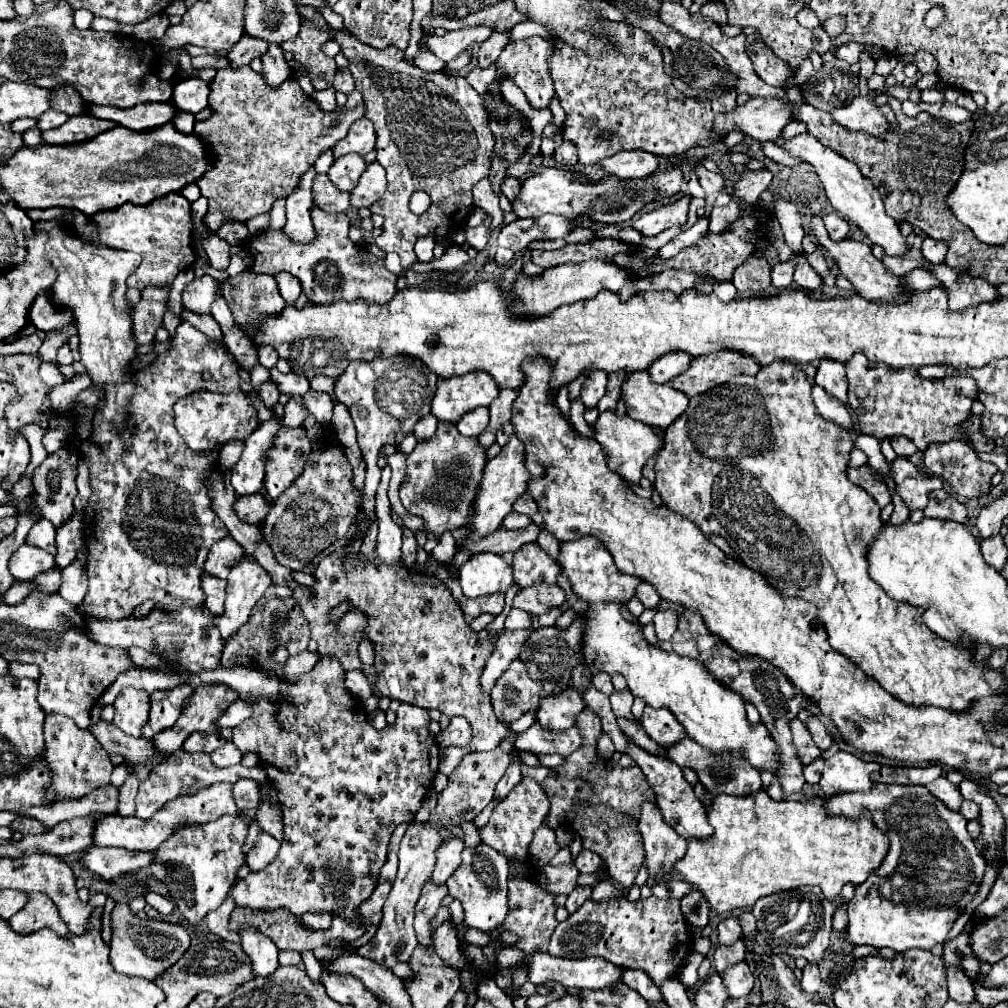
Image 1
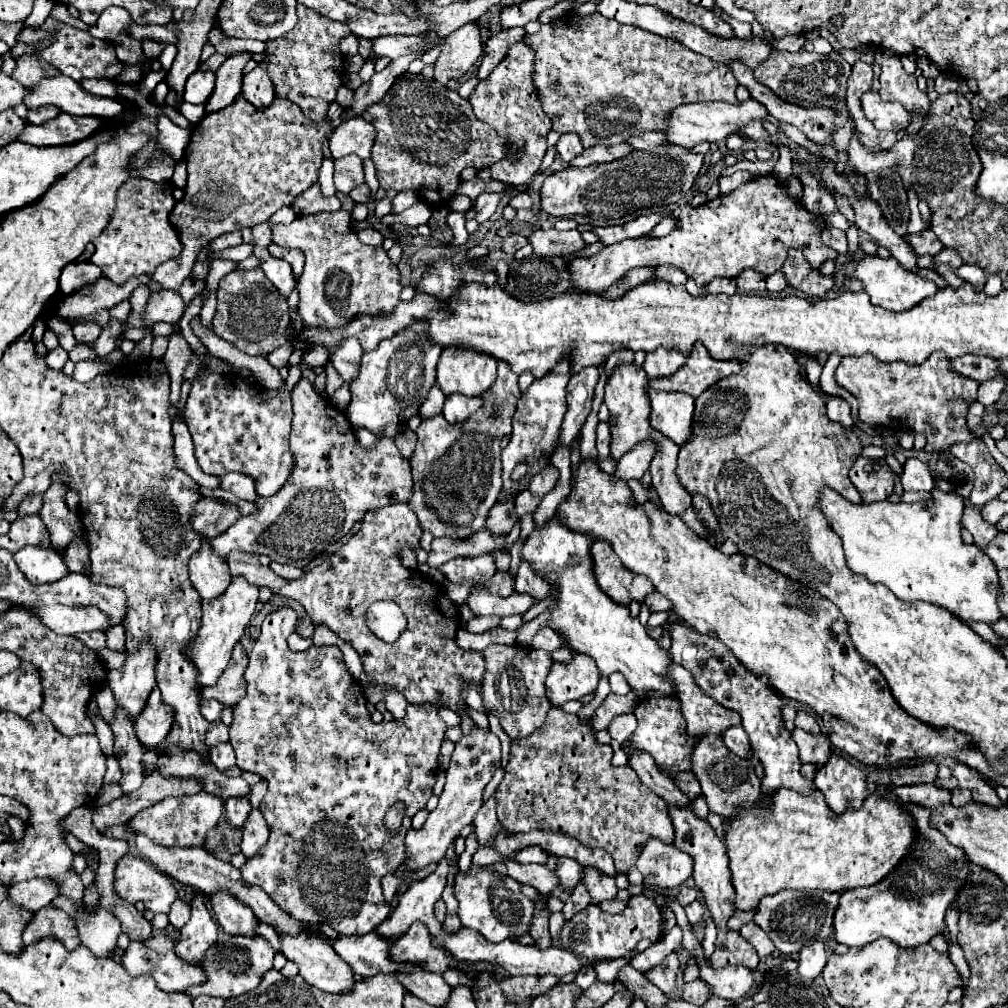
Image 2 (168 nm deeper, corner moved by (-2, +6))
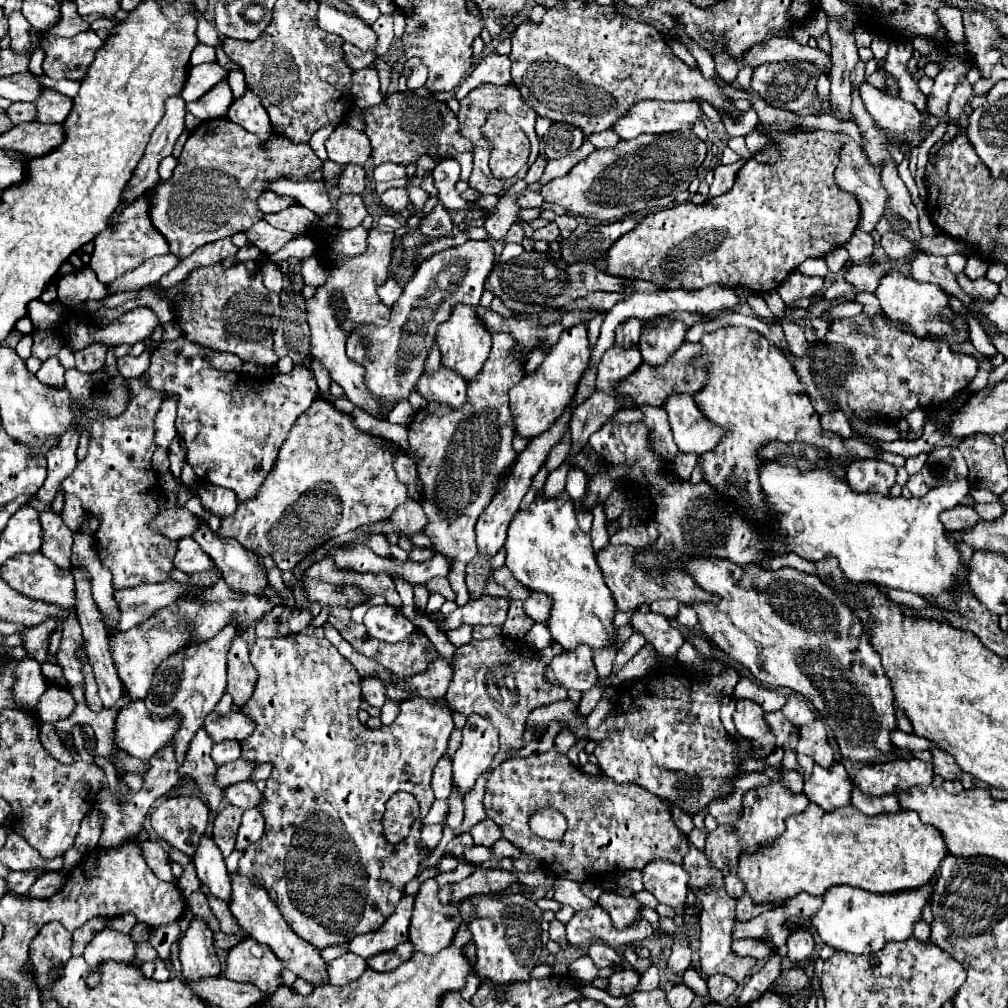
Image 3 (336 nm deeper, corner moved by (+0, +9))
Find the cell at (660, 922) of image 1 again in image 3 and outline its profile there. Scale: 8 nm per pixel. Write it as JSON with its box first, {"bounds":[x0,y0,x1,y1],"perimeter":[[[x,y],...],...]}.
{"bounds":[567,906,653,948],"perimeter":[[[601,906],[575,912],[575,916],[567,922],[567,940],[573,946],[603,942],[615,948],[627,948],[629,944],[637,944],[653,934],[651,924],[645,918],[639,918],[631,926],[617,930]]]}

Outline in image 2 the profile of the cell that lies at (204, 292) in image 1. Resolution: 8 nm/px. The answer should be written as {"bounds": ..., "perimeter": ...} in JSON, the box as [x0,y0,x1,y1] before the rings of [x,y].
{"bounds":[143,291,183,329],"perimeter":[[[177,291],[151,293],[143,311],[143,325],[151,329],[155,323],[177,323],[183,315],[183,299]]]}

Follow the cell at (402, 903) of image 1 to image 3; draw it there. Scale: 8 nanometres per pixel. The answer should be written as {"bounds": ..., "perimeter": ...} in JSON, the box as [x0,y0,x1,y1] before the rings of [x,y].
{"bounds":[453,714,497,796],"perimeter":[[[479,714],[467,716],[461,746],[453,756],[453,788],[461,796],[469,794],[479,774],[483,774],[491,766],[497,752],[497,730]]]}

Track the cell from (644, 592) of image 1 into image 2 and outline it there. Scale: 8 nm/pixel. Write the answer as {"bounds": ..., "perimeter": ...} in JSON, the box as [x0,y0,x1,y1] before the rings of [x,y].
{"bounds":[645,591,671,611],"perimeter":[[[653,591],[651,597],[645,599],[645,605],[647,605],[651,611],[667,611],[667,609],[671,609],[671,601],[665,599],[665,597],[663,597],[661,593],[657,593],[657,591]]]}

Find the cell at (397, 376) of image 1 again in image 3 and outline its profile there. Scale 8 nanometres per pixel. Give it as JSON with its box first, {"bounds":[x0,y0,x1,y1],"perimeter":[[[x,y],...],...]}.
{"bounds":[347,240,493,412],"perimeter":[[[467,240],[457,248],[433,254],[415,268],[415,274],[405,284],[401,298],[393,304],[391,320],[385,328],[367,326],[361,332],[349,334],[347,354],[365,366],[365,384],[371,394],[383,402],[383,412],[389,412],[399,400],[407,400],[409,394],[417,390],[423,364],[429,350],[435,346],[437,328],[451,316],[453,308],[459,302],[479,308],[483,284],[493,266],[493,254],[491,244],[485,240]]]}

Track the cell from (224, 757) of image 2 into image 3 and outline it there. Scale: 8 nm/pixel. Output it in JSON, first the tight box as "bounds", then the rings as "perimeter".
{"bounds":[211,740,241,766],"perimeter":[[[225,740],[225,742],[213,744],[211,758],[215,760],[217,766],[221,766],[221,764],[227,764],[227,762],[237,760],[239,750],[241,750],[241,748],[239,748],[239,742],[237,742],[237,740]]]}

